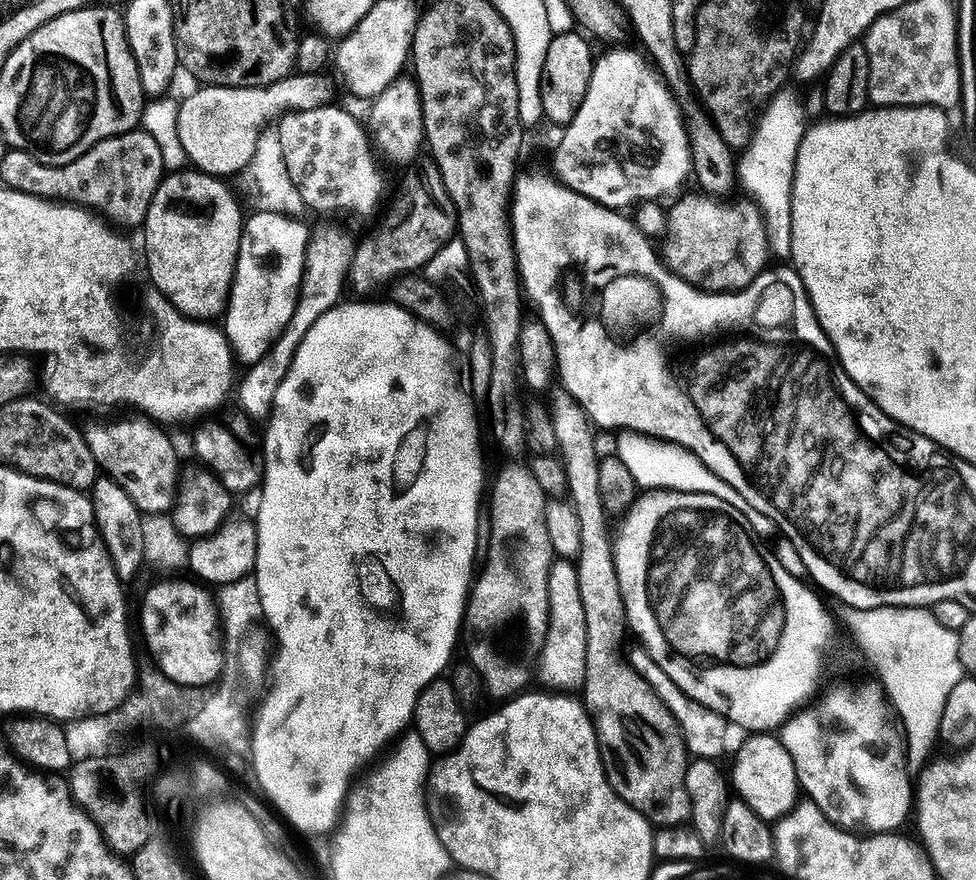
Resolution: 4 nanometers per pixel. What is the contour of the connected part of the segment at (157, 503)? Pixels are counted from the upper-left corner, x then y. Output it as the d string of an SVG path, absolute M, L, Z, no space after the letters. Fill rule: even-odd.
M147 418L120 420L117 424L92 424L83 429L90 454L94 454L97 469L109 476L138 506L141 514L165 515L171 513L178 485L182 479L180 456L159 423Z

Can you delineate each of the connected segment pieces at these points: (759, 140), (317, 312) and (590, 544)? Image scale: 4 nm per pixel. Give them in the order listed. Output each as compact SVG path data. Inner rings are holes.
M781 90L763 105L752 140L738 158L738 180L755 200L764 216L768 246L773 257L792 255L792 183L798 146L806 131L804 107L787 90Z
M322 234L319 238L313 237L309 241L307 248L307 258L305 260L304 280L300 284L299 298L296 299L294 314L291 315L290 322L287 323L286 330L283 331L270 351L262 356L255 364L247 367L248 371L244 378L241 377L236 390L242 408L241 411L249 419L267 419L272 413L274 394L277 393L278 386L281 385L286 371L292 365L293 356L297 352L302 338L306 336L306 331L326 312L332 309L335 304L341 301L340 296L346 282L348 265L351 264L351 253L342 242L336 242L335 238Z
M563 390L551 393L552 425L559 455L564 455L564 464L568 467L568 493L574 514L578 514L578 534L580 545L574 557L578 574L578 595L582 598L582 614L586 614L586 674L582 685L582 699L588 710L588 717L596 728L596 741L600 744L600 757L604 760L604 769L610 786L626 803L634 806L638 814L646 817L653 826L671 826L684 824L690 817L690 798L686 794L686 770L690 753L684 747L684 735L676 725L670 710L658 698L656 691L633 671L631 665L620 658L616 652L617 640L626 632L624 603L618 586L616 563L612 557L613 537L608 534L610 517L604 511L602 498L598 494L598 466L601 457L596 456L596 440L592 437L594 425L582 410L580 403Z

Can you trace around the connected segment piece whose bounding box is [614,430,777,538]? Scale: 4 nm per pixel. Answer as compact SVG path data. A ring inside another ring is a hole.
M624 430L617 436L620 437L616 440L614 454L618 458L622 458L626 470L630 470L630 474L634 474L634 482L641 489L714 494L714 498L722 498L722 502L734 506L734 510L742 510L746 515L750 530L754 530L757 536L769 538L768 536L775 537L777 535L776 523L770 518L766 518L766 514L754 510L754 506L750 506L750 502L746 502L746 498L742 498L742 494L738 494L738 490L734 490L734 486L722 482L722 478L718 478L712 473L694 453L664 440L641 436L637 432Z

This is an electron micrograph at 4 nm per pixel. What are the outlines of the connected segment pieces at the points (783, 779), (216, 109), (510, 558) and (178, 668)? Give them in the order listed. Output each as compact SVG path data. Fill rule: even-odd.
M767 732L745 735L742 746L734 753L733 760L736 761L732 764L732 772L730 768L731 787L734 789L735 795L744 800L746 806L750 806L750 810L754 810L754 814L758 814L769 822L775 822L787 815L798 803L802 789L800 783L796 781L796 767L786 750L786 746L782 746L779 735Z
M293 74L265 88L197 87L197 92L192 92L185 100L179 101L180 109L176 115L178 138L182 142L182 150L187 163L193 169L208 172L211 176L221 178L229 178L228 176L234 175L235 172L243 173L254 154L255 142L261 131L273 122L279 121L280 117L286 112L314 110L321 107L320 78L316 74Z
M520 464L508 465L497 474L493 482L491 479L490 491L486 496L488 553L485 556L483 553L482 563L468 590L468 601L464 603L462 648L468 651L467 663L472 664L480 675L483 691L497 696L500 702L507 701L531 685L528 683L532 676L534 680L540 651L544 649L544 639L548 633L548 578L554 553L550 546L550 534L546 534L545 503L546 495L539 478Z
M192 578L160 579L157 584L149 586L140 604L143 647L161 672L174 682L200 688L215 685L224 669L226 649L213 593L203 583Z

